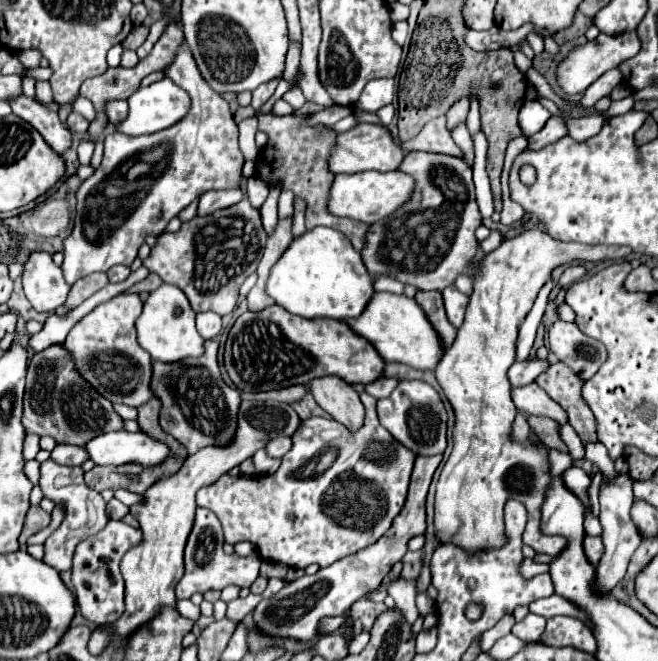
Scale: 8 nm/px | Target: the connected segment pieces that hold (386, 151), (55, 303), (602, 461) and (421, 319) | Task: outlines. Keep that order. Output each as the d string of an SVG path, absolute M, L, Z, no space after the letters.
M360 123L354 129L338 135L338 145L330 155L330 169L334 173L360 173L360 171L396 171L404 161L404 151L398 147L390 129L380 123Z
M32 253L30 259L24 265L24 275L22 275L22 285L28 301L36 311L54 311L64 305L66 295L70 291L70 285L62 277L62 269L54 265L50 253Z
M590 441L586 445L586 459L592 461L600 471L604 471L606 475L614 475L614 461L608 457L606 447L602 447L600 441Z
M374 293L370 299L370 309L366 309L358 319L348 319L346 323L362 337L366 337L382 355L386 363L402 363L420 371L434 371L444 355L444 341L434 329L424 309L418 307L416 299L394 293Z

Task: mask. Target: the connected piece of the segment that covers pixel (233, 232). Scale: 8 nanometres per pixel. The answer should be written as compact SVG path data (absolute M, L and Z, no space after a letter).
M242 199L210 217L194 217L182 223L176 233L162 233L144 265L158 273L164 283L182 289L196 313L214 311L228 315L236 307L240 285L256 271L264 245L266 231L262 229L258 209L254 209L248 199Z

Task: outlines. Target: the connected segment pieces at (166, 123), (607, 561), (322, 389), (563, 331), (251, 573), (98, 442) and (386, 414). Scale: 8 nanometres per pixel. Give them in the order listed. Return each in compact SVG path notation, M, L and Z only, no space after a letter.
M164 77L162 81L156 81L148 87L140 87L128 99L128 105L130 105L128 117L118 125L118 131L126 135L150 135L156 131L164 131L176 125L178 121L182 121L190 111L190 95L182 87L178 87L170 77Z
M616 475L614 479L604 477L598 497L600 497L600 523L604 527L602 541L604 541L606 551L604 551L602 563L596 567L596 587L598 587L598 591L610 591L626 575L628 561L630 561L634 549L642 543L642 537L638 535L638 529L634 527L634 523L630 519L630 509L634 503L630 477L626 477L626 475Z
M336 375L318 377L310 381L308 389L316 403L350 431L358 431L358 427L362 427L364 407L358 399L358 393L346 381L338 379Z
M554 321L548 329L550 351L566 363L582 381L590 379L606 361L606 349L600 341L586 337L574 323Z
M198 507L194 517L194 527L186 541L184 551L184 577L176 585L176 599L190 599L192 593L204 593L210 589L222 591L226 585L238 585L238 587L250 587L254 579L258 577L260 569L260 557L240 557L240 555L226 555L222 551L224 539L222 539L222 525L218 517Z
M112 431L106 435L98 435L86 443L88 455L96 465L126 465L136 463L140 467L156 467L162 465L170 457L170 447L150 435L138 431Z
M400 381L390 397L378 399L378 419L414 455L440 455L446 449L446 407L436 389L424 381Z

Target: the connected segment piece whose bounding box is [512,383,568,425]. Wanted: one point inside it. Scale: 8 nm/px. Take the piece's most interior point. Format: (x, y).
(531, 399)

